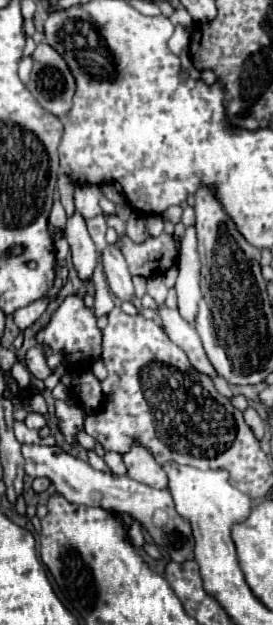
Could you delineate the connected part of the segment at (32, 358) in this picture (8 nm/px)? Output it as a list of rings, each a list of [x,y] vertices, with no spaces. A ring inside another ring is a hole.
[[[31,347],[25,355],[25,365],[31,371],[31,375],[35,379],[47,379],[49,377],[49,369],[47,369],[47,361],[45,361],[45,353],[41,347]]]

